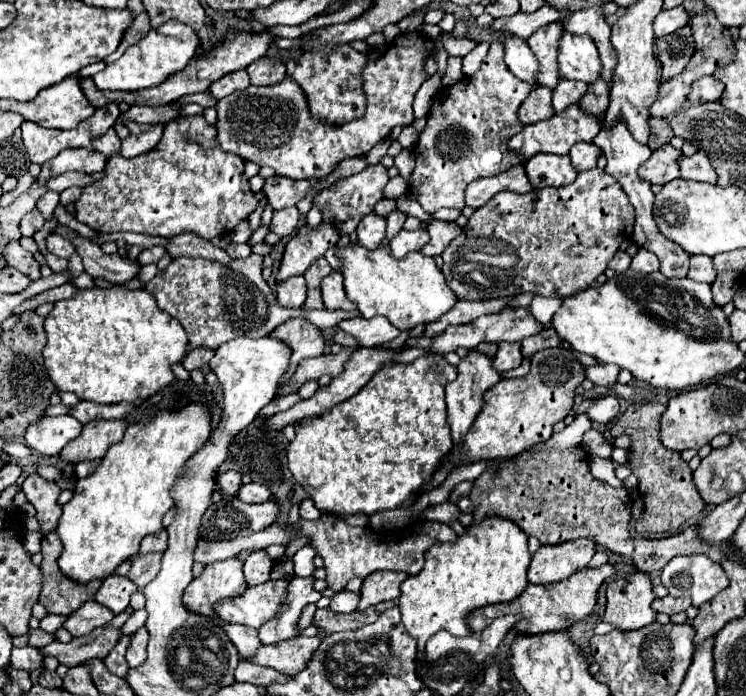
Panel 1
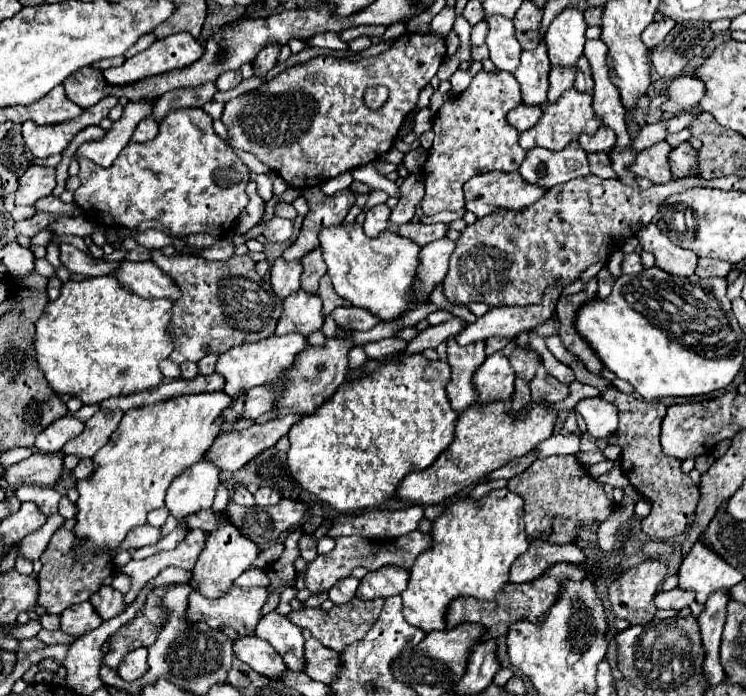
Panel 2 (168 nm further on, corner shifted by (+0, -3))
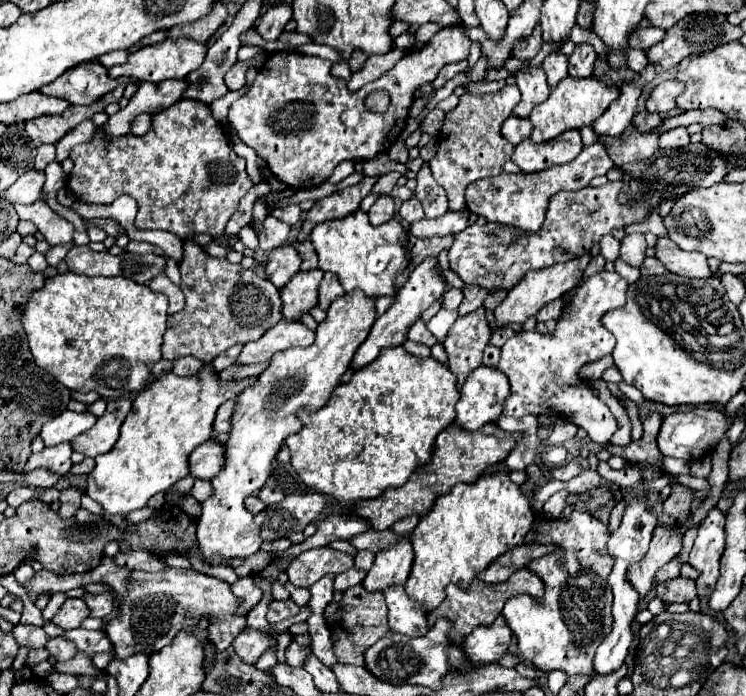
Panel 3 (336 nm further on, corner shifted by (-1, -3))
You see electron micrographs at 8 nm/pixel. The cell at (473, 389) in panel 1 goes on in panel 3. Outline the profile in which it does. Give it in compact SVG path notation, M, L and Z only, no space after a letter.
M477 308L455 320L449 328L443 346L449 354L449 370L457 376L457 388L463 386L465 378L481 366L483 350L491 338L491 328L485 318L485 308Z

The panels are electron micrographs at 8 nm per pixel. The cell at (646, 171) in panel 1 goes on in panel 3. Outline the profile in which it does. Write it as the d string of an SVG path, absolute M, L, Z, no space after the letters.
M631 132L627 138L623 138L623 136L599 136L599 142L605 144L609 158L617 166L651 158L655 154L655 150L659 150L657 140L659 140L657 134L647 136L647 134L639 134L639 132Z

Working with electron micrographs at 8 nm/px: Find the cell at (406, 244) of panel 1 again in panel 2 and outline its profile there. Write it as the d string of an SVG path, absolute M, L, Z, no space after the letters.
M416 222L416 224L404 224L398 228L398 234L416 242L418 246L424 246L424 244L430 244L438 238L444 238L448 232L448 226L446 224L422 224L422 222Z

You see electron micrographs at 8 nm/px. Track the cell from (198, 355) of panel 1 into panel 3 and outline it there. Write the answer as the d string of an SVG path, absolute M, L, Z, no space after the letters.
M235 344L235 346L227 348L225 352L221 352L221 354L219 354L219 356L213 360L215 370L217 370L217 372L221 372L221 370L225 370L227 366L237 364L237 356L241 354L241 350L243 350L243 346L241 346L241 344Z

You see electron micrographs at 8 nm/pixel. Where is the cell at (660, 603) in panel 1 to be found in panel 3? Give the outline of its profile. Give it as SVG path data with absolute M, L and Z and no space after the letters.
M677 576L673 580L667 580L667 582L659 584L655 588L655 594L665 604L673 604L673 602L689 602L689 600L693 600L697 596L697 590L695 590L693 580Z

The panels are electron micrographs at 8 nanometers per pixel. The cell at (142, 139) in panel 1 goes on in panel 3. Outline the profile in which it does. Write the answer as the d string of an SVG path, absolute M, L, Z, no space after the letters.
M139 114L131 122L131 134L135 134L135 136L143 136L149 128L151 128L151 116L149 114Z

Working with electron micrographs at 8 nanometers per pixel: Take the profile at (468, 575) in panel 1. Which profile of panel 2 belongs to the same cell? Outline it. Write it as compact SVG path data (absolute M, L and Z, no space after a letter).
M508 488L492 490L478 502L464 498L454 502L438 520L434 520L432 528L434 544L416 558L410 570L408 588L400 594L404 600L404 620L408 620L408 624L428 634L432 630L446 630L448 606L456 598L472 596L478 600L496 600L496 594L502 592L506 584L510 584L512 564L528 550L522 518L524 518L524 502L520 500L520 496L508 492Z

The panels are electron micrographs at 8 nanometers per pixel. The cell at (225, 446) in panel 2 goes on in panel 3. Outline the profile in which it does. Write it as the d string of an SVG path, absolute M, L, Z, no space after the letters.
M207 440L205 444L197 446L189 454L189 472L195 478L211 480L221 468L221 444L215 440Z

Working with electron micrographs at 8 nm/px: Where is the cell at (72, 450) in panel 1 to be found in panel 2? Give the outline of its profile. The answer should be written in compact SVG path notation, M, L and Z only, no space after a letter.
M96 412L88 422L86 428L76 440L68 442L62 452L74 454L78 458L94 458L94 454L108 442L110 434L118 428L124 412Z

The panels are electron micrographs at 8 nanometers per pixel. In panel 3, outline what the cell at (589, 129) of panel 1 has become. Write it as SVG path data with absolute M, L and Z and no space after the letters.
M567 76L557 84L557 88L551 90L549 98L543 104L537 104L531 110L531 114L529 114L529 120L533 124L531 138L539 144L539 142L553 140L555 136L559 136L561 132L565 132L569 128L581 128L585 124L593 124L617 96L619 96L619 88L613 84L607 86L597 76L589 76L589 78Z

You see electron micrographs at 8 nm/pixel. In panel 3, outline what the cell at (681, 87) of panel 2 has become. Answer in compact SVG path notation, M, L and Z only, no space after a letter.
M665 80L661 84L657 84L653 88L653 92L649 94L647 98L647 112L659 112L659 114L665 114L665 112L671 112L675 110L675 98L685 90L685 86L679 82L679 80Z

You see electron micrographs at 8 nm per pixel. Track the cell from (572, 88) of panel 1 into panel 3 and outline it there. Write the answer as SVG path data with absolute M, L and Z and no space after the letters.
M551 52L545 60L543 60L543 64L541 64L541 68L545 70L545 74L547 74L547 82L549 82L549 86L551 88L555 88L557 84L559 84L559 80L563 80L565 76L567 76L567 56L563 54L563 52Z

